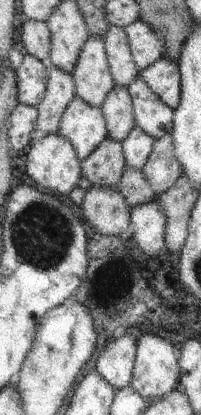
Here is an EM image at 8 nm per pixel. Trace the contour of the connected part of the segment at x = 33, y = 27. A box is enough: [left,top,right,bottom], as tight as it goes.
[20,19,52,62]

